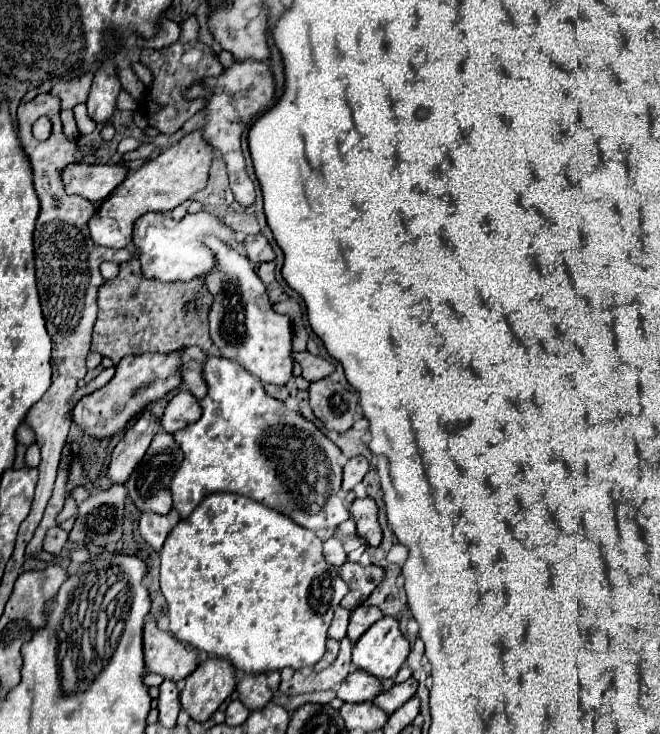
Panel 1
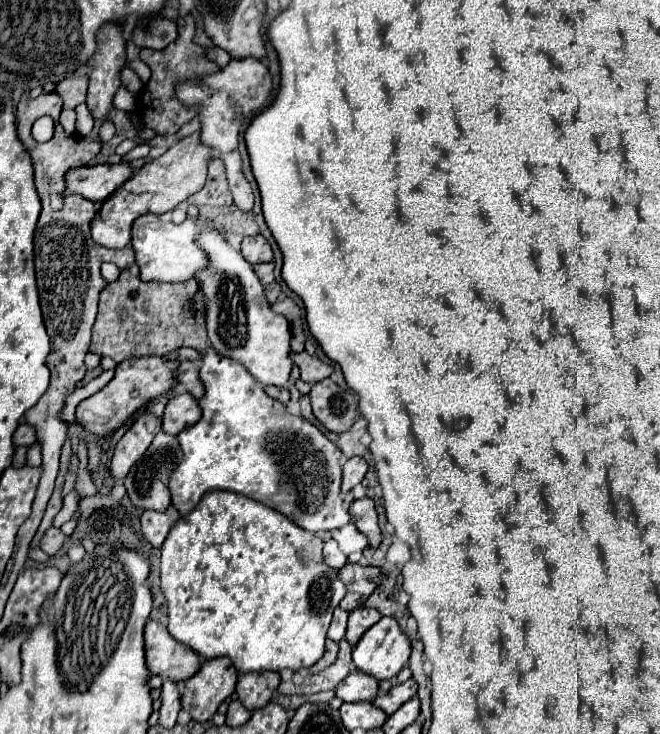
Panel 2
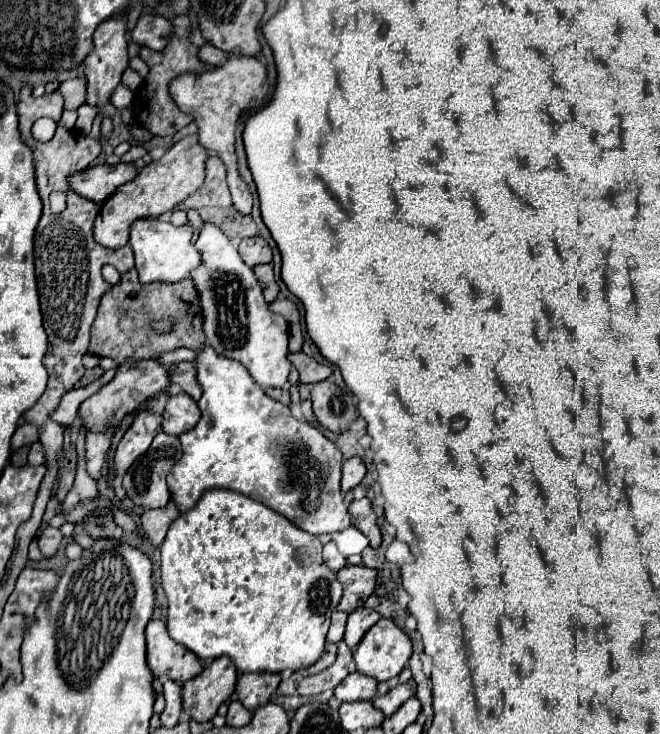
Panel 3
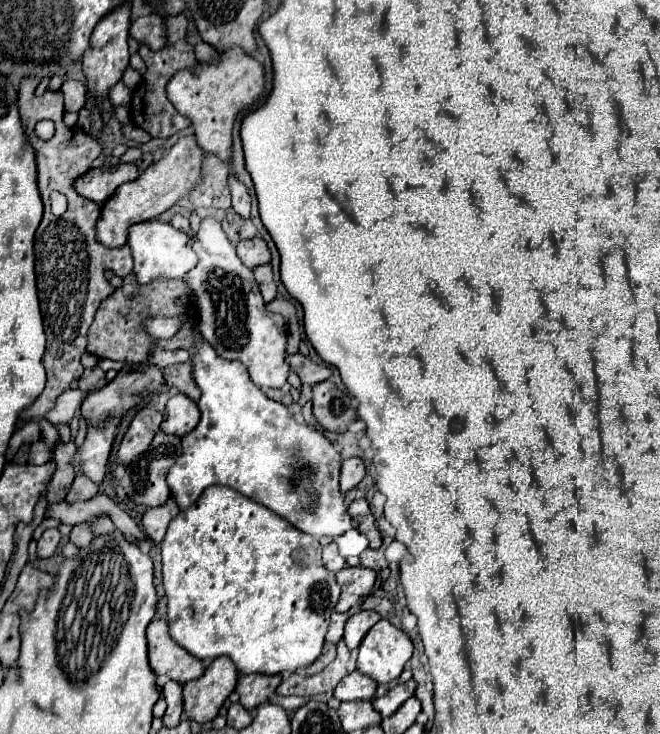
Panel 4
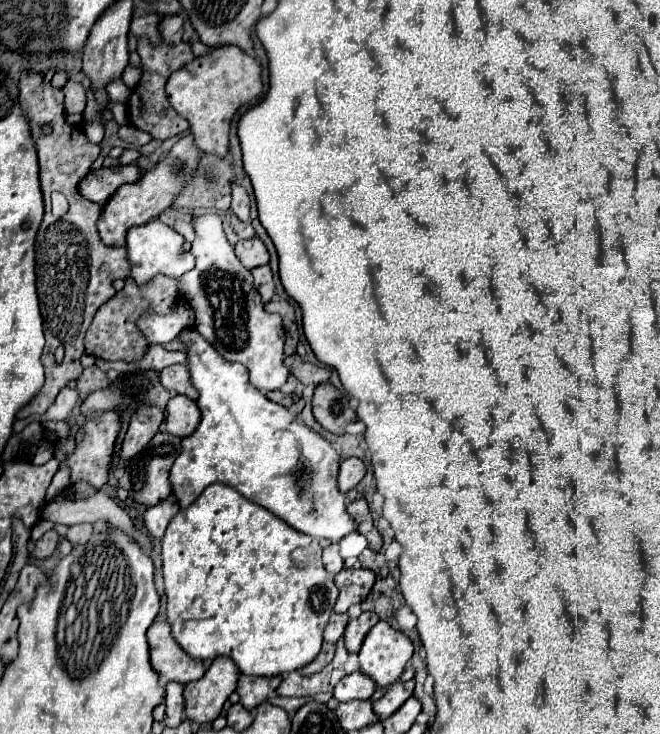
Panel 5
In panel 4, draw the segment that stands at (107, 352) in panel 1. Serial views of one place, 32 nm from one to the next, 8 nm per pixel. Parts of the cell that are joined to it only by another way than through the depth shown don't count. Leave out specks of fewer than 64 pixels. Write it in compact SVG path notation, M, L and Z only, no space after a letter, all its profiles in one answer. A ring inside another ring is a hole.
M134 274L124 278L124 286L118 288L108 300L104 300L96 312L96 318L88 330L88 346L86 352L94 354L96 358L110 358L110 360L122 360L126 364L140 364L144 362L154 346L162 346L164 350L192 350L194 338L200 336L198 332L198 318L196 318L196 306L194 298L190 296L190 290L182 280L154 280L150 284L140 286L134 278ZM188 314L188 320L182 324L180 332L162 342L154 342L142 328L142 320L148 316L180 316Z

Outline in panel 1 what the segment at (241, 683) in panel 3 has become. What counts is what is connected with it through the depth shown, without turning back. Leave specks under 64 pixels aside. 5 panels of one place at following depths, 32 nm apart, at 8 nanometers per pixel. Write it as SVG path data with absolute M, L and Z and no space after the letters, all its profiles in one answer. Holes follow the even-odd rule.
M262 672L262 674L246 674L238 682L238 696L248 710L260 710L270 700L272 694L280 686L280 672Z

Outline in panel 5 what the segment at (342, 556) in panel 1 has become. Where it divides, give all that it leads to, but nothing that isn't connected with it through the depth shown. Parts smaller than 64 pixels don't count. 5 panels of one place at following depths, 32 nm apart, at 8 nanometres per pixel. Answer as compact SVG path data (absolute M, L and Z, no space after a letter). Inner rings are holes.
M330 544L328 548L324 548L322 562L324 562L324 568L326 568L330 574L338 574L338 572L344 568L344 560L342 560L340 554L338 554L338 544Z

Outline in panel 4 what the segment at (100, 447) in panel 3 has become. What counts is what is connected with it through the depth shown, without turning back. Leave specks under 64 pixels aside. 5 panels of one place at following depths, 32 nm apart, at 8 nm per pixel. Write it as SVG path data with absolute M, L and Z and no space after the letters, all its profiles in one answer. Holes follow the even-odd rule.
M108 416L104 420L102 426L90 426L88 424L88 432L86 432L86 440L84 444L76 450L72 466L74 466L74 474L82 474L86 478L90 478L96 486L102 484L104 476L106 476L106 464L112 452L112 442L116 438L116 422L112 416Z

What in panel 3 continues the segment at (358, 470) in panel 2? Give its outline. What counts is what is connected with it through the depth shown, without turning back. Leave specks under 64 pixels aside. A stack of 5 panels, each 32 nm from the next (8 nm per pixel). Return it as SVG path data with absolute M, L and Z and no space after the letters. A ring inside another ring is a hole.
M348 458L342 464L342 492L352 490L354 486L358 486L362 482L366 474L366 466L362 462L362 458Z

